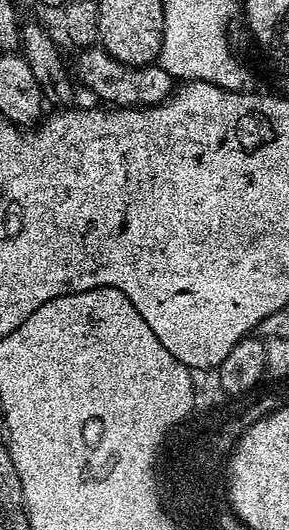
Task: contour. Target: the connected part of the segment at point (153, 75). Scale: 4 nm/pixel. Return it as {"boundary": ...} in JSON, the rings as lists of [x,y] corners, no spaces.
{"boundary":[[[96,45],[80,50],[73,63],[73,75],[80,84],[84,83],[99,99],[104,99],[104,104],[115,107],[155,107],[164,103],[175,90],[176,80],[171,78],[165,69],[158,65],[146,67],[129,67],[126,63],[117,61],[102,46]]]}

